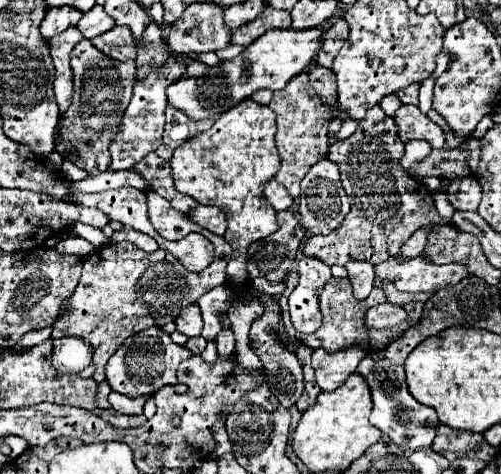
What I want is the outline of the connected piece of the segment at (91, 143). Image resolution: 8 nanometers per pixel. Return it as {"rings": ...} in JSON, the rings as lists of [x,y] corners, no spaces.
{"rings":[[[81,40],[71,52],[71,68],[75,92],[69,110],[57,126],[55,151],[86,170],[89,176],[95,176],[109,168],[109,144],[119,130],[125,108],[133,96],[135,60],[117,62],[99,52],[89,40]]]}

